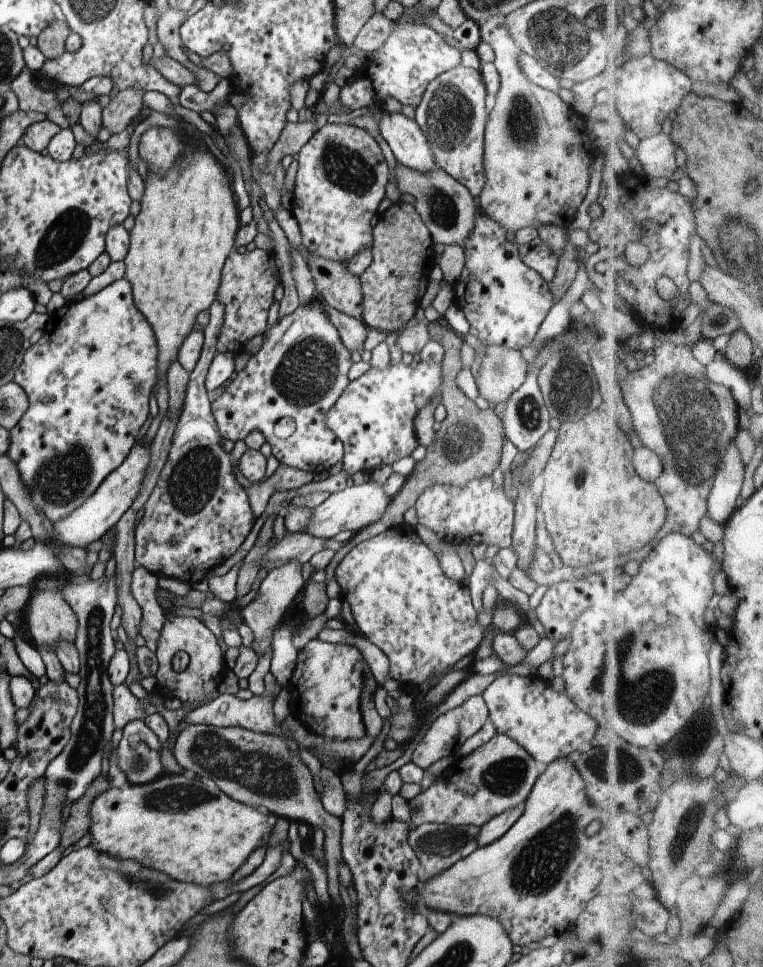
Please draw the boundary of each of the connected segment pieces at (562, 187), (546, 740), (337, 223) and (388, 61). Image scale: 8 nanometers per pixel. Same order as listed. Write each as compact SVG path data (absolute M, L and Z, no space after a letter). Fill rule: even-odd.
M494 14L494 16L490 16L488 20L479 23L481 40L488 42L495 54L494 64L500 75L500 86L498 94L495 96L496 101L494 102L494 107L488 115L485 124L484 176L486 176L486 186L484 186L482 192L479 194L477 204L482 210L484 210L484 212L486 212L486 214L488 214L488 216L490 216L490 218L494 218L500 226L504 226L512 236L522 228L532 227L538 230L538 226L546 226L546 224L550 224L550 226L558 226L565 230L575 228L581 224L586 213L592 209L596 201L598 187L595 178L595 171L597 170L596 164L594 163L595 154L591 144L588 142L588 134L586 134L586 115L582 111L578 111L578 114L576 114L576 109L572 110L574 107L563 102L557 93L544 90L544 88L536 86L534 82L526 78L526 74L522 72L520 62L518 62L522 50L520 50L518 44L512 40L512 36L510 36L510 32L508 32L504 20L506 20L506 16L502 16L502 14Z
M506 673L484 690L482 698L496 732L520 744L541 767L554 759L574 757L590 745L599 730L596 720L582 712L568 696L556 692L551 683L540 676Z
M327 123L314 133L298 154L299 164L290 212L298 222L302 244L312 252L312 256L322 256L334 262L349 262L354 254L371 250L373 226L370 222L372 216L378 214L378 206L384 200L389 176L386 158L374 136L352 124Z
M405 8L404 14L395 20L394 28L388 36L388 40L377 48L376 56L368 58L354 73L352 84L341 88L338 94L338 103L349 112L356 108L368 108L375 104L380 107L386 98L398 100L402 106L416 108L424 96L426 87L440 74L456 65L460 65L462 54L458 48L452 48L444 37L426 26L426 18L437 14L437 9L424 12L424 8Z

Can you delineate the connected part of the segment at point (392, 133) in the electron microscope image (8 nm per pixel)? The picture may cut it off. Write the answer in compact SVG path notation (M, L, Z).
M382 108L381 112L379 131L397 162L422 174L439 168L430 142L414 119L406 117L402 112L392 113Z

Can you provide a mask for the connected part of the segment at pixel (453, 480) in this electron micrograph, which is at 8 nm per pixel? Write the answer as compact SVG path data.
M428 323L428 332L432 341L440 343L440 346L444 349L444 358L442 363L442 384L441 384L441 396L442 403L446 407L446 418L441 422L440 429L436 431L434 436L434 442L427 446L425 457L416 462L414 470L411 474L406 476L405 483L402 488L392 496L392 502L388 506L388 510L384 513L384 516L378 522L363 528L360 532L354 534L345 547L340 549L334 554L332 562L325 570L325 580L320 583L311 582L308 580L303 587L304 592L304 611L309 619L316 618L326 612L326 608L330 606L332 600L326 595L326 586L330 580L334 579L335 569L338 564L344 559L346 554L350 552L357 544L378 536L378 534L386 532L388 528L403 524L404 512L408 508L415 506L415 502L426 490L434 484L438 483L450 483L451 485L464 486L468 484L470 480L482 478L482 476L491 476L492 472L498 468L500 464L500 458L502 458L502 448L504 448L504 442L506 442L505 430L503 422L494 413L493 409L480 409L476 406L476 403L470 399L464 392L458 387L456 378L458 378L458 372L462 368L462 356L460 350L462 350L462 344L464 344L465 337L454 332L450 326L444 328L440 324Z

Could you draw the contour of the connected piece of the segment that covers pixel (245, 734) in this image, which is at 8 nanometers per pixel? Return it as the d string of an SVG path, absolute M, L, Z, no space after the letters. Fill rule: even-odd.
M189 725L184 728L172 750L177 763L200 778L210 778L220 791L232 800L261 808L274 818L305 823L320 827L325 832L324 854L326 860L328 892L331 904L343 907L340 894L339 867L343 862L341 848L341 818L324 810L320 797L314 789L313 775L302 762L300 753L292 752L284 736L262 734L240 727L216 727L212 725Z

